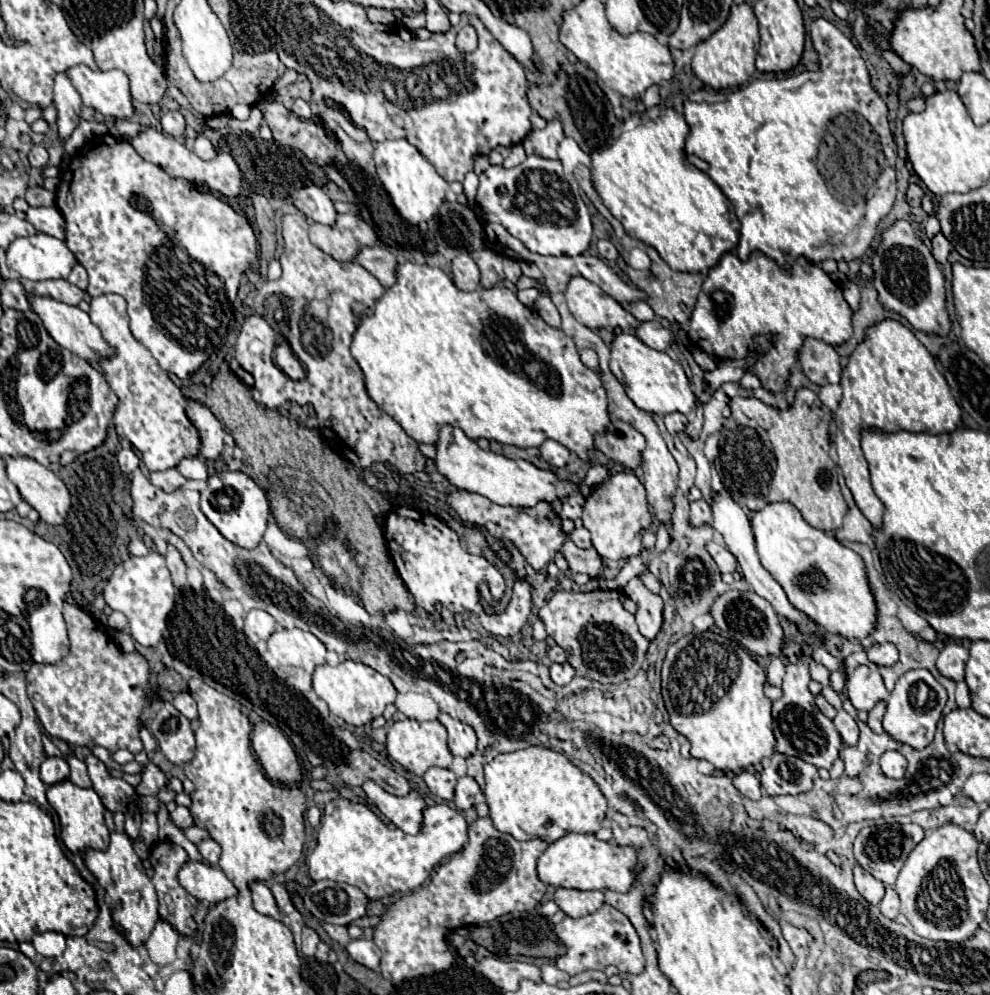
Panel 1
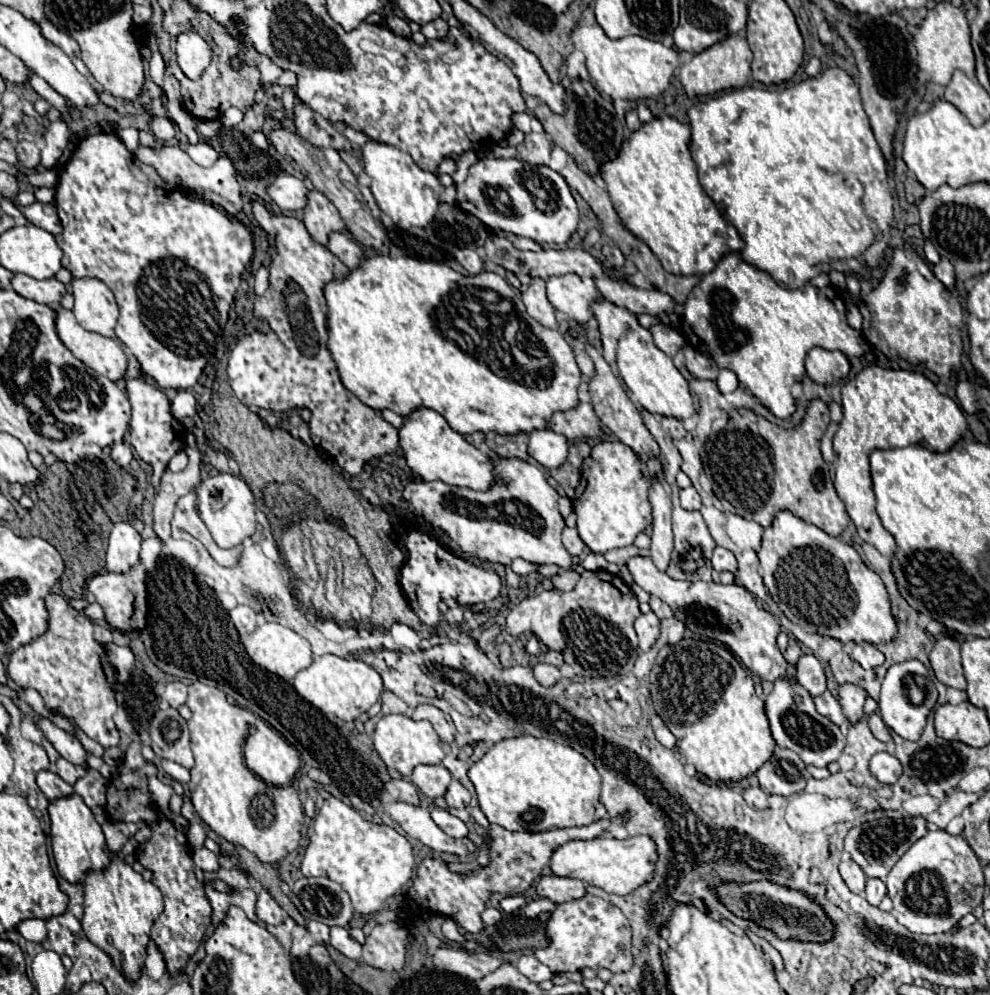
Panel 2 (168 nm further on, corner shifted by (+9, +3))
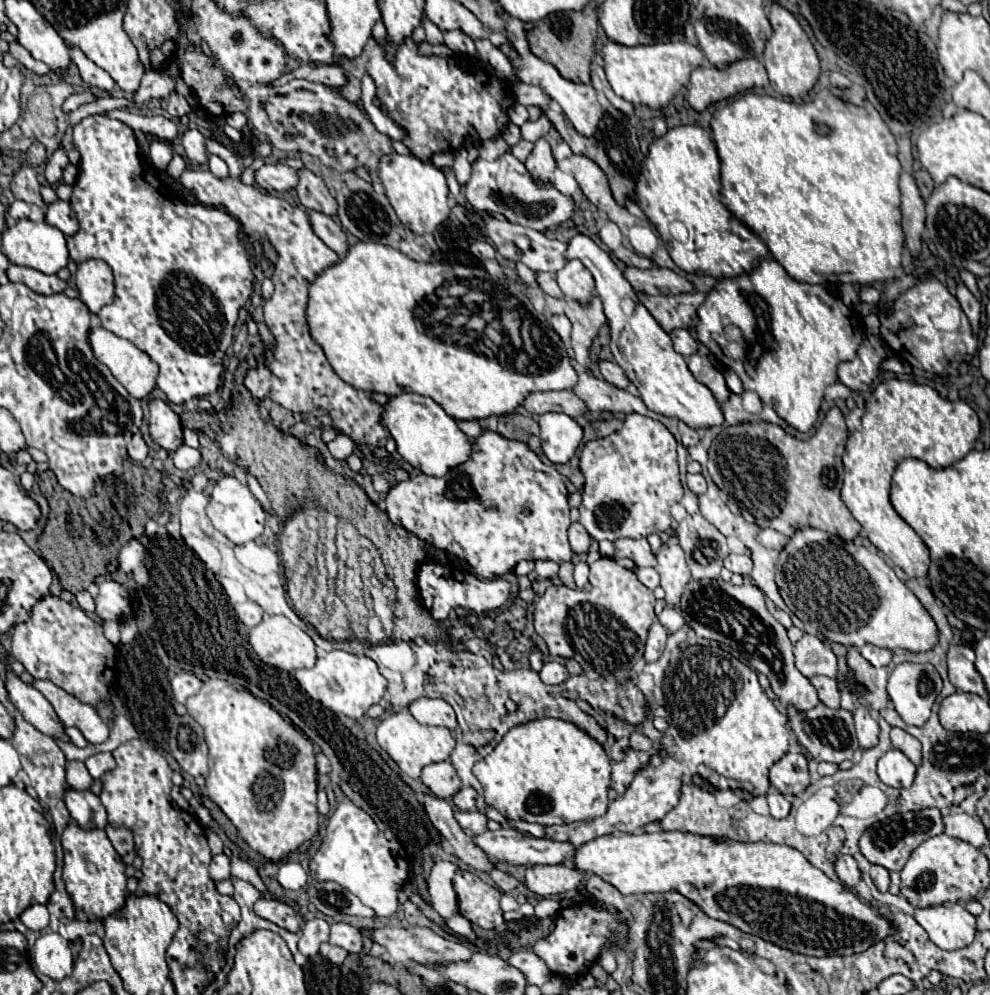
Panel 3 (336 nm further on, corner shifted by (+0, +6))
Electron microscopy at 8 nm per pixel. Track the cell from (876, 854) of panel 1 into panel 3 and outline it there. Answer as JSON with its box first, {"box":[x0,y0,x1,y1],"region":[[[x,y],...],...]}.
{"box":[860,808,944,872],"region":[[[926,808],[918,812],[906,812],[906,814],[894,814],[890,818],[884,818],[876,824],[872,824],[860,838],[860,852],[866,856],[870,864],[884,866],[886,870],[900,872],[912,854],[914,848],[918,848],[924,840],[942,834],[944,822],[936,808]]]}

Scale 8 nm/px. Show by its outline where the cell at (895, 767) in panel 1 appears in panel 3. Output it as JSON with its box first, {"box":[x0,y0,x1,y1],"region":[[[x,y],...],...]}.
{"box":[878,750,916,788],"region":[[[888,750],[878,760],[878,776],[886,786],[908,788],[914,782],[914,774],[916,766],[900,750]]]}

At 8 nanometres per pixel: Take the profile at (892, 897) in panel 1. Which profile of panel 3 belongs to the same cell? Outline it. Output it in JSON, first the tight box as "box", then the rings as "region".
{"box":[870,866,890,892],"region":[[[872,866],[870,876],[872,876],[872,880],[874,880],[874,886],[876,886],[880,892],[888,892],[888,886],[890,886],[890,872],[888,872],[886,868]]]}

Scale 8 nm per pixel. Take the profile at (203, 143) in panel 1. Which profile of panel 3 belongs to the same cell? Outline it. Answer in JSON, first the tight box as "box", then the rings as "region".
{"box":[208,156,228,178],"region":[[[210,156],[210,158],[208,158],[208,168],[210,168],[210,172],[212,172],[214,176],[220,176],[220,178],[228,176],[228,166],[226,166],[226,162],[224,162],[222,158],[218,158],[218,156]]]}

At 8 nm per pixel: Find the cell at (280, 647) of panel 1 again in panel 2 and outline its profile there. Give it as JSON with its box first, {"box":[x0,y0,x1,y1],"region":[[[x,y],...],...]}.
{"box":[240,623,311,679],"region":[[[263,623],[255,631],[240,636],[240,641],[245,645],[247,655],[263,669],[279,675],[281,679],[293,679],[301,669],[307,669],[311,665],[311,645],[307,639],[297,635],[293,629],[283,627],[279,623]]]}

